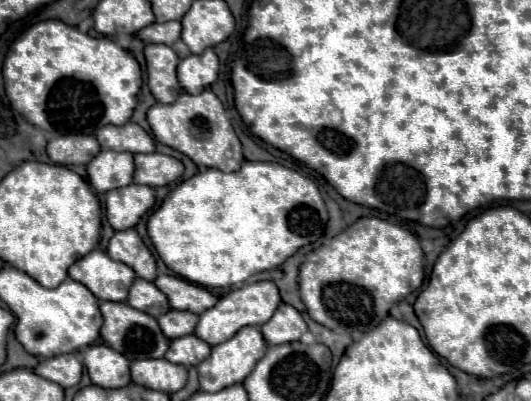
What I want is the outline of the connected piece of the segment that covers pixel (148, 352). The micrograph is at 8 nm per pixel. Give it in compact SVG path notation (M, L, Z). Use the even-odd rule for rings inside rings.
M100 302L100 312L104 318L104 324L100 328L102 340L126 356L128 360L138 358L162 358L168 348L168 338L162 334L156 318L146 316L146 312L138 312L136 308L130 308L126 302Z

